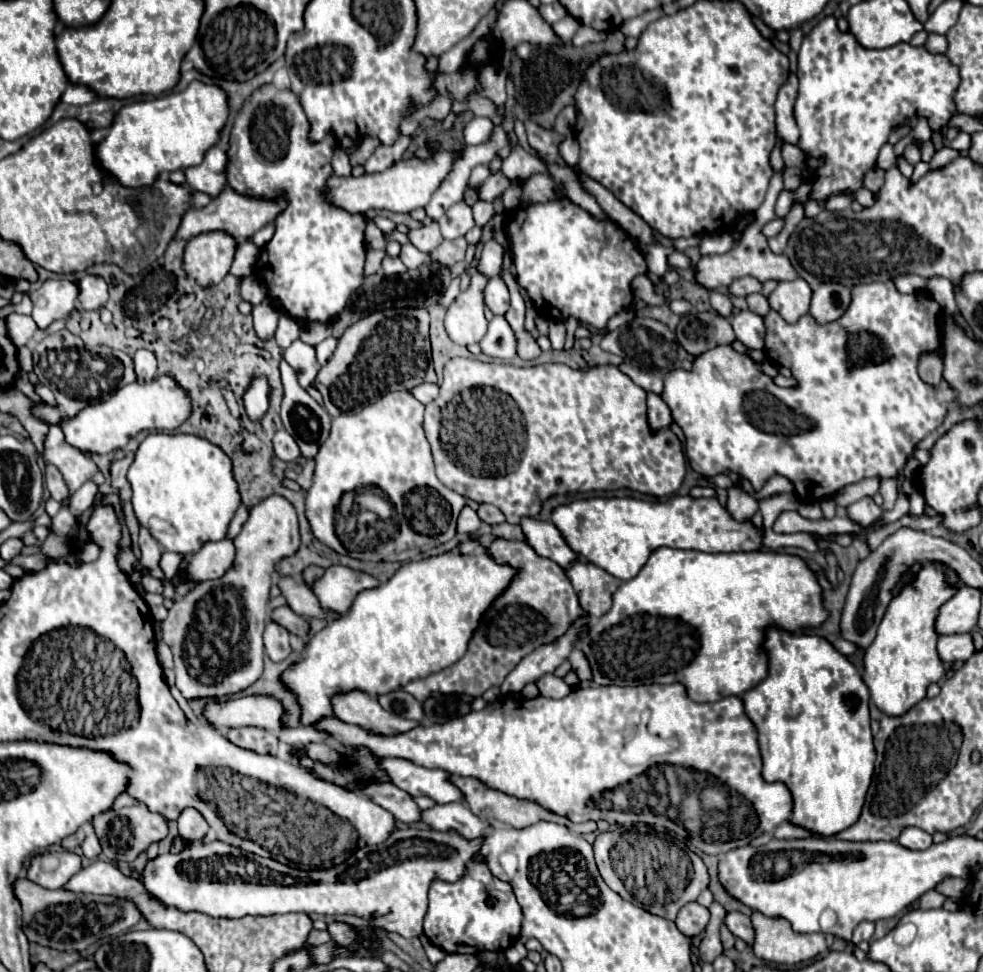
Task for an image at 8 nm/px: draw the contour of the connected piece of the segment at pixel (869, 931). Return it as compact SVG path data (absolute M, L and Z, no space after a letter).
M861 922L853 932L853 942L859 944L861 940L869 940L873 936L873 930L875 930L873 922Z

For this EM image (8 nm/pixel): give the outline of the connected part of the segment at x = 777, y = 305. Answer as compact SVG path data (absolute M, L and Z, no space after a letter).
M803 278L779 282L779 286L769 294L771 308L779 312L785 322L797 322L803 314L807 314L809 300L811 300L811 288Z

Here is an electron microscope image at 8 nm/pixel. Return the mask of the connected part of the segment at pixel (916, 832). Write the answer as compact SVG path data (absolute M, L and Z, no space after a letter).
M905 828L897 842L909 850L927 850L933 844L931 836L919 828Z

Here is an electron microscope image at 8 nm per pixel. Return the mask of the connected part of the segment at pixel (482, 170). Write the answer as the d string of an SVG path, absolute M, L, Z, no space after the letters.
M486 165L476 166L470 174L467 185L475 187L478 183L483 183L491 175L490 169Z

